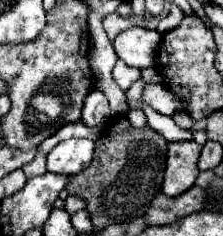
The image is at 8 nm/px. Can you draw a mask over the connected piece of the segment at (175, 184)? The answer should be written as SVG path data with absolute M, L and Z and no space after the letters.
M193 140L169 144L167 168L163 176L163 194L173 198L183 194L195 184L199 176L199 168L197 168L199 152L201 152L201 146Z

